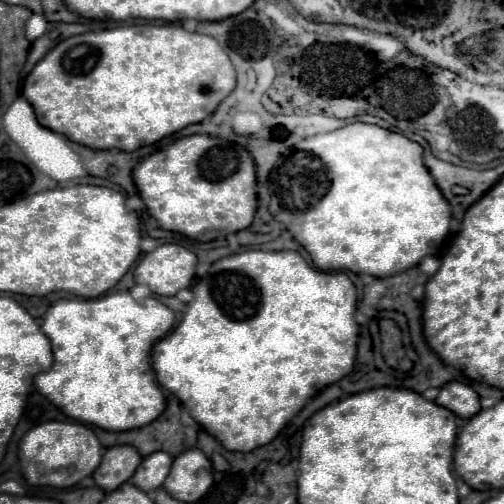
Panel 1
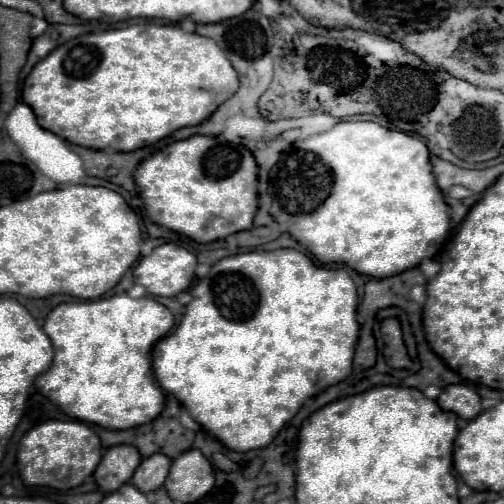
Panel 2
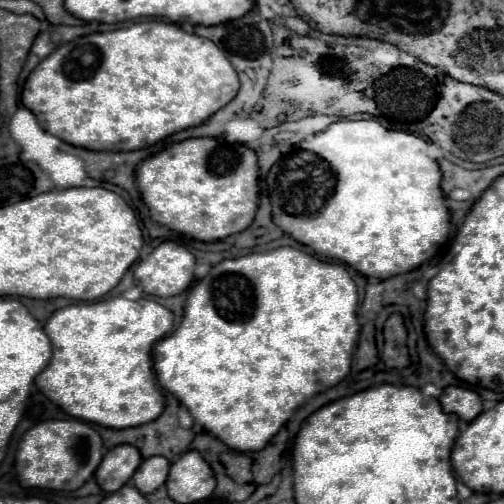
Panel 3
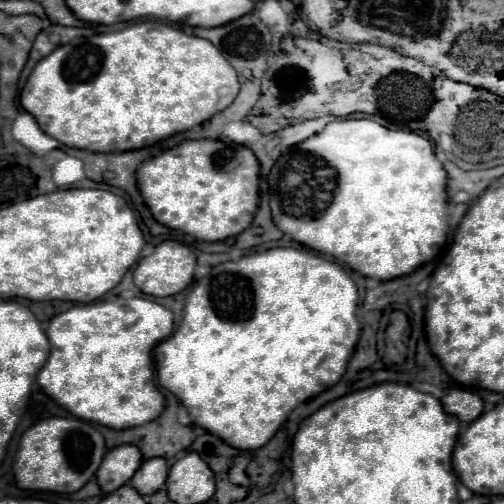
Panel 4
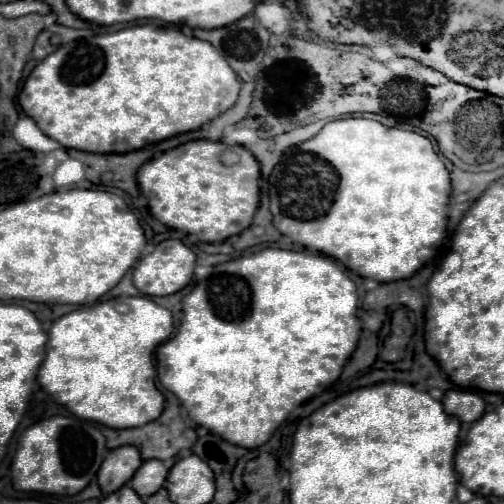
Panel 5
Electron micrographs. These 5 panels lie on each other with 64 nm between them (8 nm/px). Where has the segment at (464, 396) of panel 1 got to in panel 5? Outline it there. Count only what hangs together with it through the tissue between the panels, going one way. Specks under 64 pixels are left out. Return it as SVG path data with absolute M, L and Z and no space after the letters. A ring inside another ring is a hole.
M448 390L442 398L442 404L446 414L452 414L460 422L470 422L470 424L476 422L486 410L486 402L482 400L482 396L466 390Z

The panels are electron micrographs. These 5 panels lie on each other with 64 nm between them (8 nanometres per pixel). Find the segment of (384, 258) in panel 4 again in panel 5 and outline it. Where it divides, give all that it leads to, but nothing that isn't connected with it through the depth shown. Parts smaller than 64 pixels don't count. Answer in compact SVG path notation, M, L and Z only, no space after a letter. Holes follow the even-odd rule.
M370 118L328 122L314 138L290 148L270 176L274 226L292 242L330 256L362 278L376 282L406 280L426 263L447 253L441 247L446 248L444 234L450 194L450 174L426 136L388 128Z

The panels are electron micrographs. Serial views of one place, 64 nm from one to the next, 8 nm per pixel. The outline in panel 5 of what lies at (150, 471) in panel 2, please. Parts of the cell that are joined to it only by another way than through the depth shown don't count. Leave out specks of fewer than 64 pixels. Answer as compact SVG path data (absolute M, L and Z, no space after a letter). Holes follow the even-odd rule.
M146 460L142 462L142 466L138 468L138 472L128 484L140 498L148 498L164 486L166 476L168 476L168 470L160 460Z

